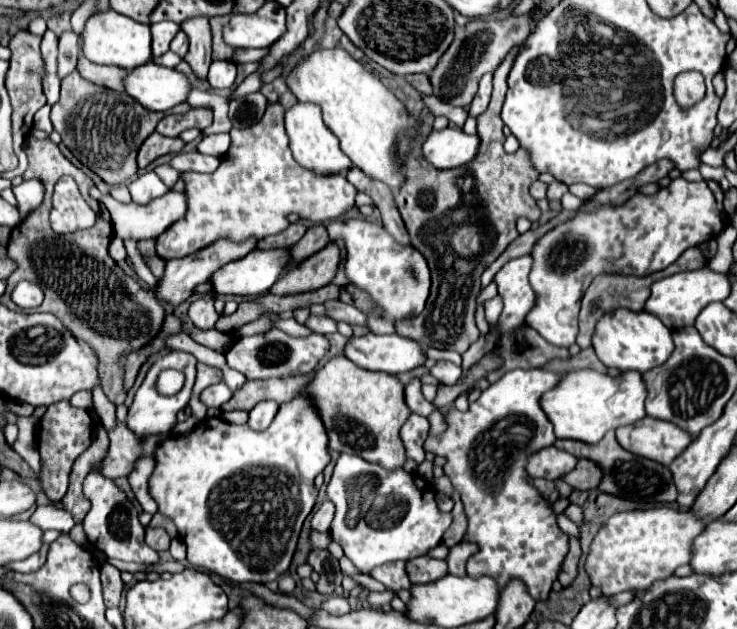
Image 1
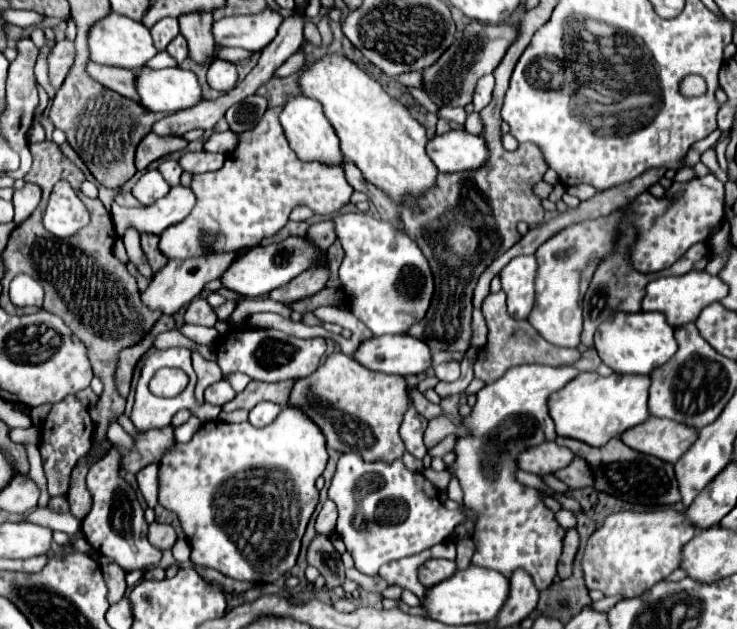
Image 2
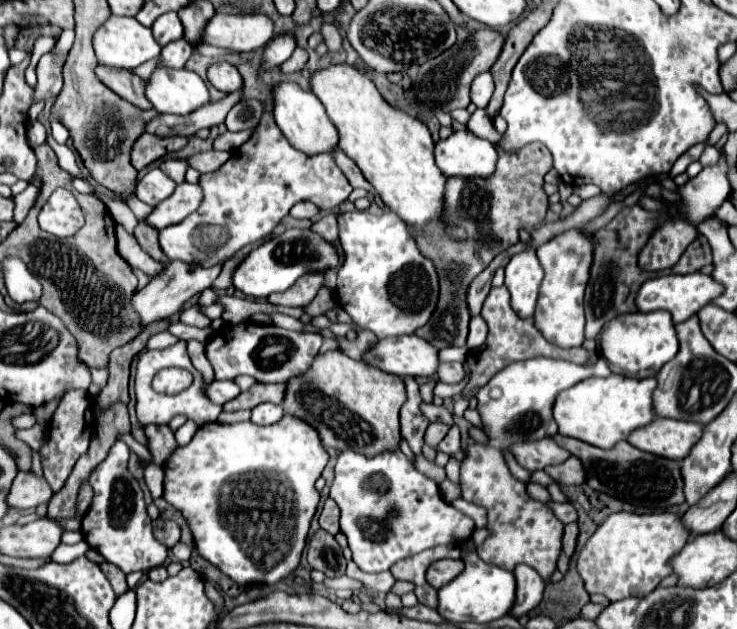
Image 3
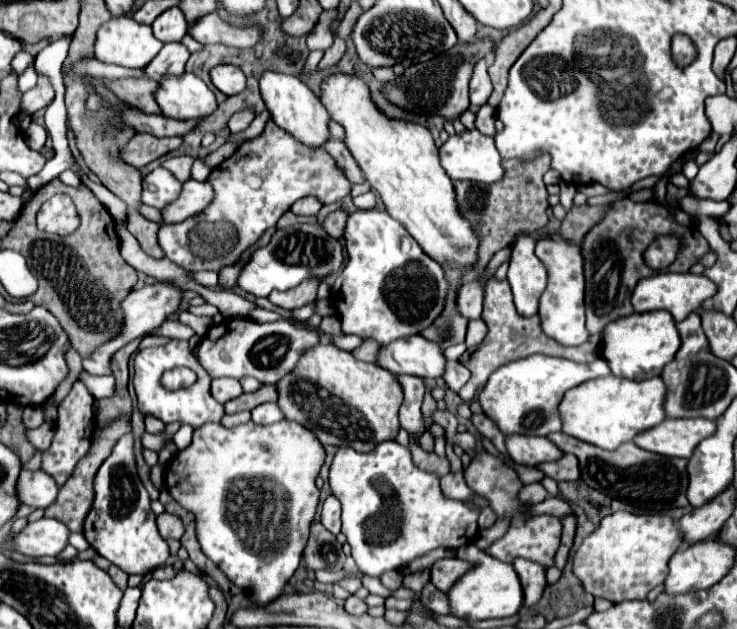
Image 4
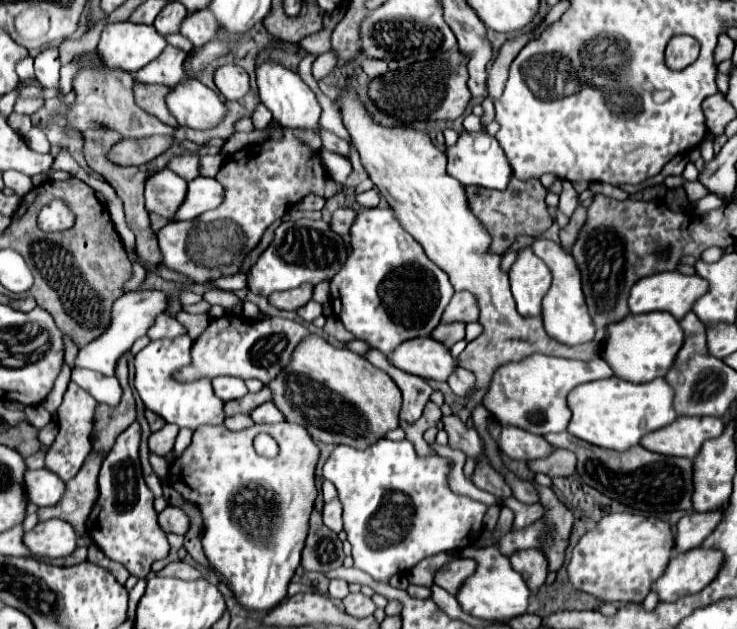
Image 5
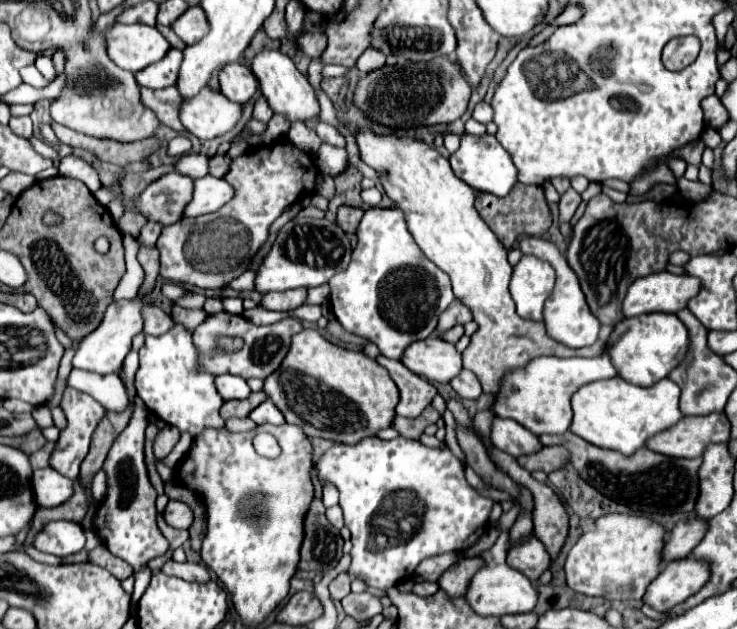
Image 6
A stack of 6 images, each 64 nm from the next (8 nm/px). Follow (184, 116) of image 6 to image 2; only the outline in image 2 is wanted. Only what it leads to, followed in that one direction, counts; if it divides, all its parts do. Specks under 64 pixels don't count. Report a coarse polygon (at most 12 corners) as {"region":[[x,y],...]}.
{"region":[[140,68],[136,92],[146,110],[186,110],[202,96],[196,74]]}

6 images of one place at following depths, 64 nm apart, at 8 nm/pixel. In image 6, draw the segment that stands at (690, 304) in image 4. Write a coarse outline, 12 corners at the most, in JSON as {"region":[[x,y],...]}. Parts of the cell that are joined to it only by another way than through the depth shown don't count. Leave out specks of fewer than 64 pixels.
{"region":[[672,272],[634,280],[624,316],[676,314],[700,280]]}

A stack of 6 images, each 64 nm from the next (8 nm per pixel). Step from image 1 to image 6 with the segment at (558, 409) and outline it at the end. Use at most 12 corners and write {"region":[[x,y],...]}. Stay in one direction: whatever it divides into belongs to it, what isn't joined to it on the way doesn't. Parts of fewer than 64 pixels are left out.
{"region":[[620,376],[572,396],[570,430],[630,456],[674,426],[680,388]]}

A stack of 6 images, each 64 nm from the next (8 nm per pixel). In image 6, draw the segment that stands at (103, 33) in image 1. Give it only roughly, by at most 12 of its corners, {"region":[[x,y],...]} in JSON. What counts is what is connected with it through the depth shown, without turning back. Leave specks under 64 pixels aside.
{"region":[[156,26],[106,28],[110,60],[130,72],[164,58]]}

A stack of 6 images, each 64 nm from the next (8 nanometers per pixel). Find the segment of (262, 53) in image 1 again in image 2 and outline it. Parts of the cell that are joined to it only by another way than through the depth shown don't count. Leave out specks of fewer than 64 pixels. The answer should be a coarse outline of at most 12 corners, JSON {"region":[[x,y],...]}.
{"region":[[214,47],[214,57],[232,63],[248,59],[252,52],[242,48]]}

